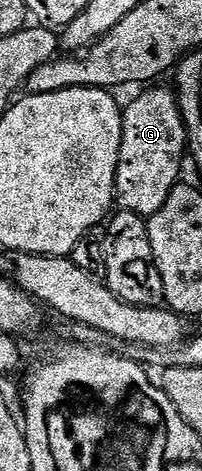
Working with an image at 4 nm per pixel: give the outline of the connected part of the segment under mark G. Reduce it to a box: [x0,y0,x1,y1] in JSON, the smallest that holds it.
[115,84,186,219]

